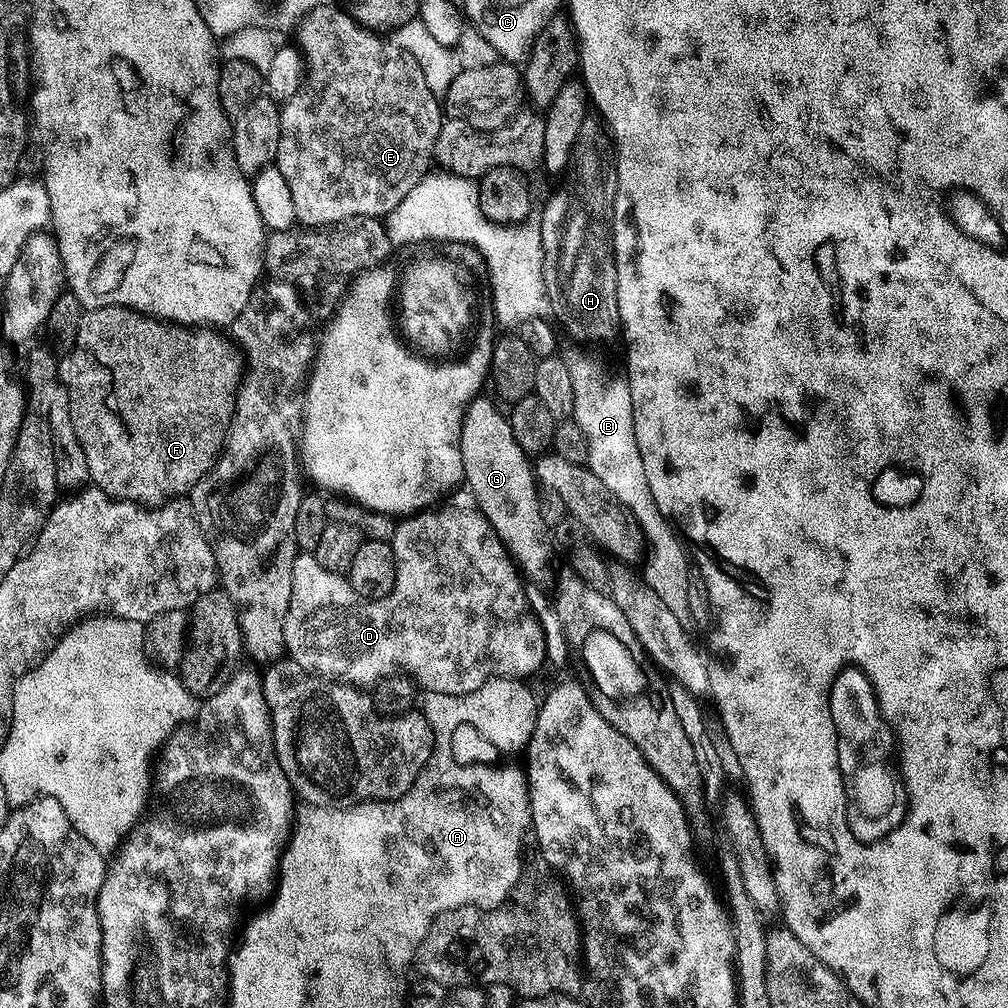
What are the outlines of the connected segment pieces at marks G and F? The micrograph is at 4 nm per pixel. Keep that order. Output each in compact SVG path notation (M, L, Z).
M481 394L468 403L462 418L460 449L464 463L463 483L472 491L475 507L488 521L505 547L524 562L525 568L539 585L551 585L554 580L552 568L552 544L550 530L539 513L541 489L538 487L533 461L518 446L514 430L495 399L487 400Z
M94 308L85 311L82 326L78 326L78 338L72 343L72 350L66 356L66 395L70 418L74 422L74 434L78 434L82 450L86 450L90 481L95 487L101 488L114 500L126 500L129 504L141 506L159 506L191 493L192 487L216 464L217 458L224 451L224 439L230 430L236 405L236 390L242 375L242 364L233 345L223 344L216 336L219 335L204 330L188 331L178 326L165 326L141 316L139 312L131 312L128 308Z

